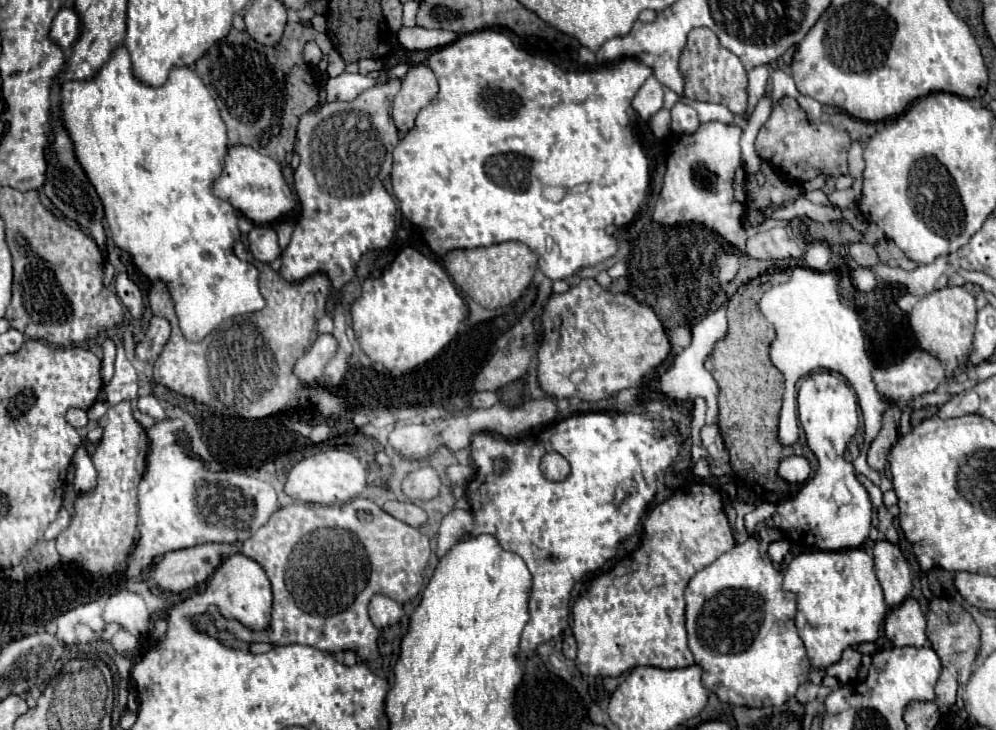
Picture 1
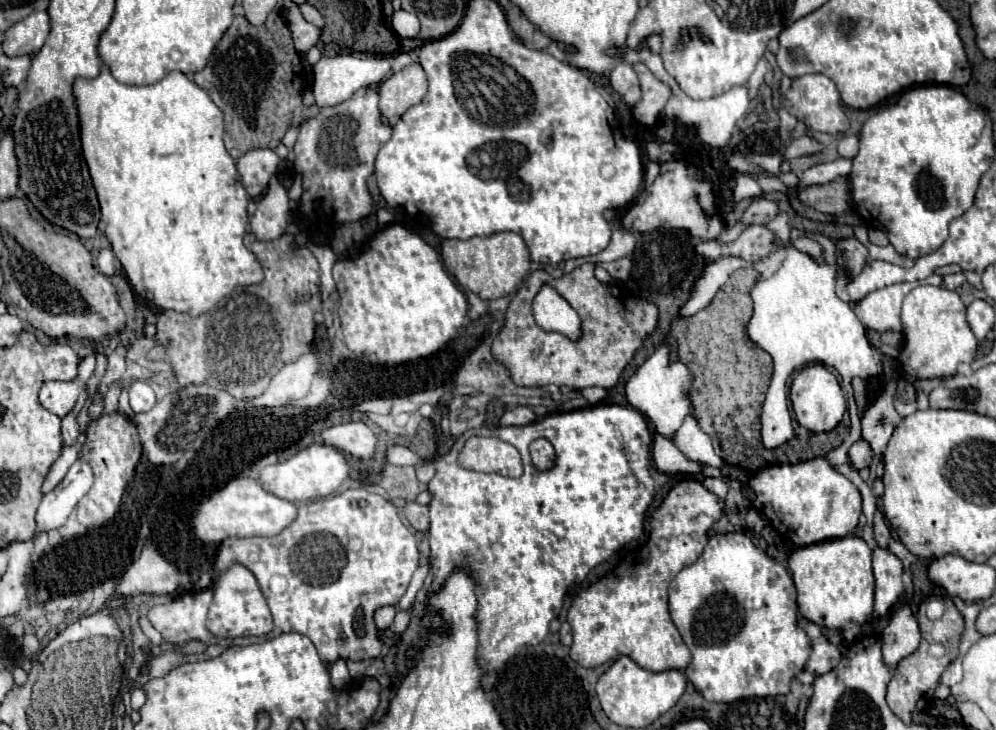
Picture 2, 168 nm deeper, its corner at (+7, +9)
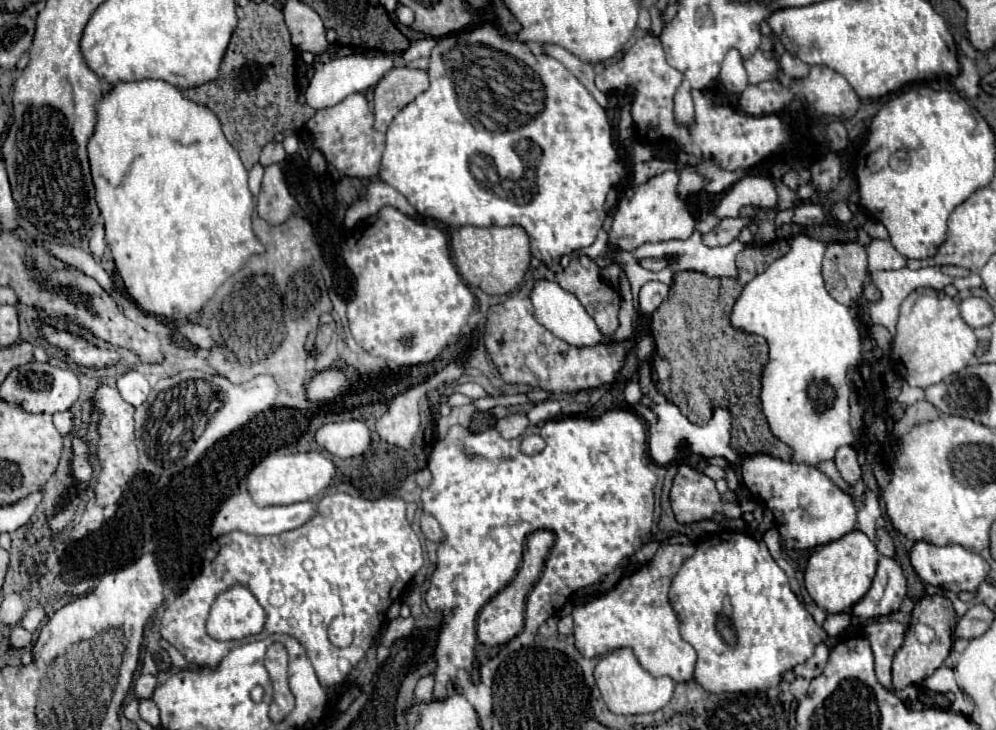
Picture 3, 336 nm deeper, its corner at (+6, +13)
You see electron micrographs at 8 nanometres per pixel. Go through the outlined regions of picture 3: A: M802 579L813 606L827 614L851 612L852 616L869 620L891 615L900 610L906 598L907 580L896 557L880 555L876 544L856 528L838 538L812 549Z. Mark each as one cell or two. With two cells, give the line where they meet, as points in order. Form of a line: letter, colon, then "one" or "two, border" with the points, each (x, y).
A: two, border (880, 555), (868, 590), (851, 611)

